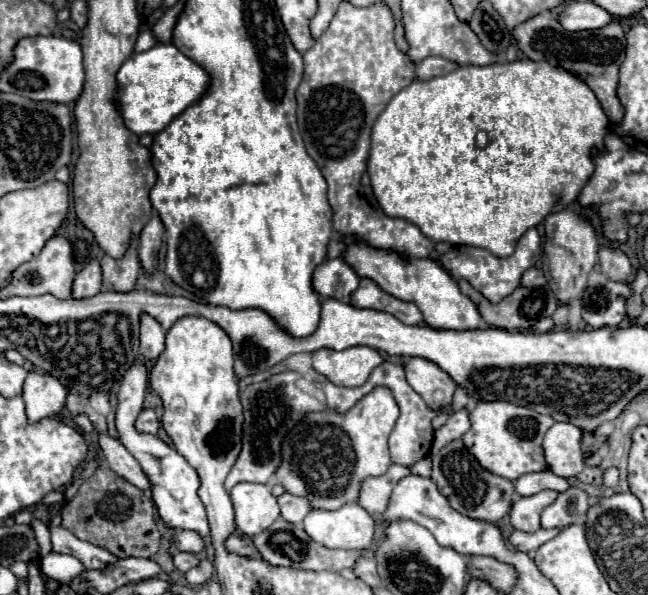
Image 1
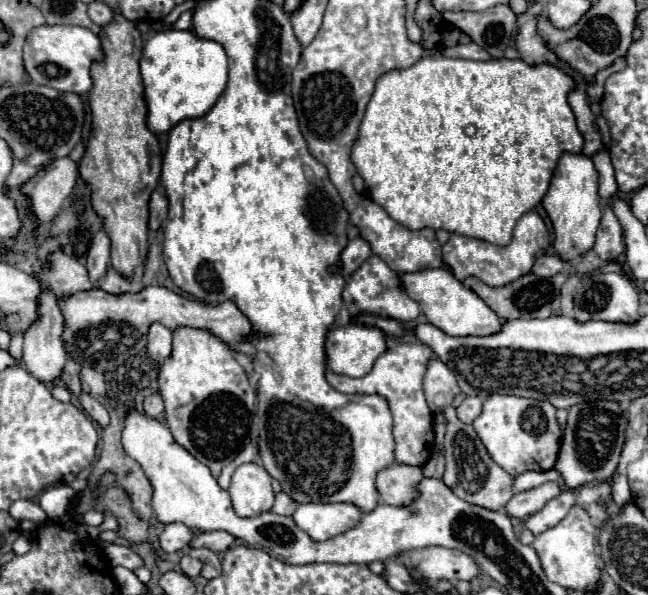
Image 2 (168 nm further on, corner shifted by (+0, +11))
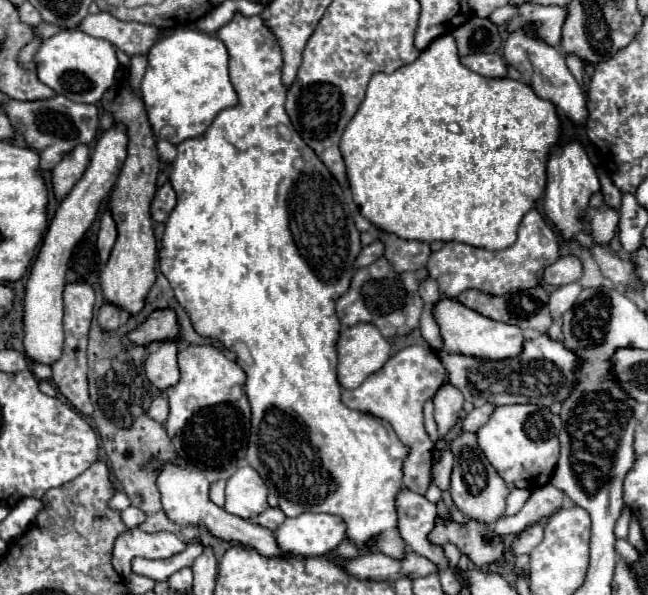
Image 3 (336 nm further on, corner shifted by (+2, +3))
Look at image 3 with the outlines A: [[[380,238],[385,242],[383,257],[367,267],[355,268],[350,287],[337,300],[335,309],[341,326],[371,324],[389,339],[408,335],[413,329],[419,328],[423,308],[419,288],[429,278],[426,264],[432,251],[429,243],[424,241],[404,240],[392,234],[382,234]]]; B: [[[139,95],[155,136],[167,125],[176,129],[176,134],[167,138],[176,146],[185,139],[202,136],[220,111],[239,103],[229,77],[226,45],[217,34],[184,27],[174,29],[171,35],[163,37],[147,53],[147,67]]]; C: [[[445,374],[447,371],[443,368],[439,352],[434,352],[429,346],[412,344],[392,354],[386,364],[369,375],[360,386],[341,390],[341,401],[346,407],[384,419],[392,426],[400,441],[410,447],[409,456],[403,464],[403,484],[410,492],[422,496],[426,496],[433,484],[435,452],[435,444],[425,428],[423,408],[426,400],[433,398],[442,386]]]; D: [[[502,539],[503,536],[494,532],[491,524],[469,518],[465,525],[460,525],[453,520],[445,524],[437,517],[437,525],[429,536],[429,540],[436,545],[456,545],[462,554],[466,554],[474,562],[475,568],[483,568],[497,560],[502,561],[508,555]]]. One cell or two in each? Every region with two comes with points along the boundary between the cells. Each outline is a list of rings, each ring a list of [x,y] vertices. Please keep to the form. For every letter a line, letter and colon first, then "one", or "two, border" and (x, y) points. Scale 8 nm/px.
A: two, border (383, 257), (399, 272), (413, 270), (422, 266), (425, 268)
B: one
C: one
D: one

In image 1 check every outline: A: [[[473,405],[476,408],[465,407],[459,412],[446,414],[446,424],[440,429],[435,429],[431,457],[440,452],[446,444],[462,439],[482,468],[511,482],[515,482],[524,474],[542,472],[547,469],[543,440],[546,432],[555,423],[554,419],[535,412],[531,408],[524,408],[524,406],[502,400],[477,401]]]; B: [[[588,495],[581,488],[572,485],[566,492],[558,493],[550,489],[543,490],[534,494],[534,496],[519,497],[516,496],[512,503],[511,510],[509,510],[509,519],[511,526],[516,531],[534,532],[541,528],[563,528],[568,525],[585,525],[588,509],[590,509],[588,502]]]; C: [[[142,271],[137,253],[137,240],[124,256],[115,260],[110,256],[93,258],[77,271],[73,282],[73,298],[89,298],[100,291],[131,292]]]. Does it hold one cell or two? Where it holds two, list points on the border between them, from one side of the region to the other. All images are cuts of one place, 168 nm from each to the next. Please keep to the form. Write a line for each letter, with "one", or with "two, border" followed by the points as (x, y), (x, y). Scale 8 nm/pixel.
A: two, border (470, 408), (468, 411), (470, 426), (462, 438)
B: two, border (559, 493), (553, 502), (541, 512), (541, 527)
C: two, border (100, 258), (101, 286), (103, 290)

